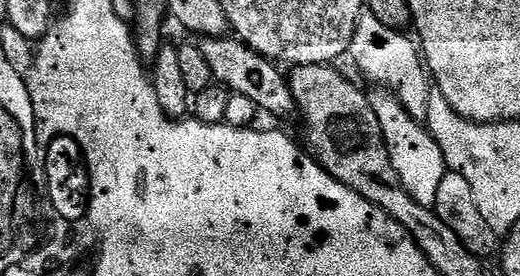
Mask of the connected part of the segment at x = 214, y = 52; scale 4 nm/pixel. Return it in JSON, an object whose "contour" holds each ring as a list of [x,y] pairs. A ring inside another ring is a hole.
{"contour":[[[234,36],[224,38],[208,38],[201,43],[204,60],[208,60],[208,68],[212,68],[215,83],[226,86],[231,95],[246,96],[255,102],[257,109],[267,110],[274,118],[295,117],[296,103],[294,93],[285,73],[281,74],[279,67],[263,54],[257,54],[251,46]]]}

